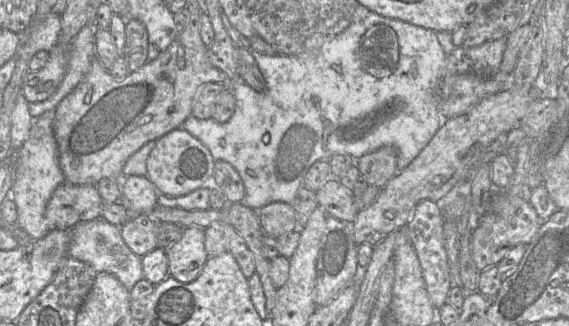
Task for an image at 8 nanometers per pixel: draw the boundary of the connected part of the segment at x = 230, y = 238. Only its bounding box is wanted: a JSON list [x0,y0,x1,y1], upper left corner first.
[204,222,256,279]

